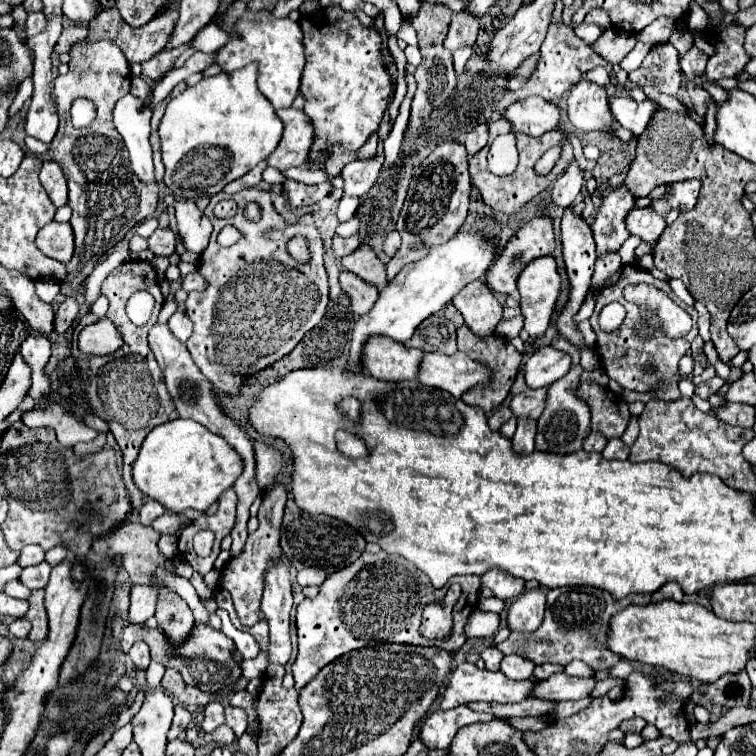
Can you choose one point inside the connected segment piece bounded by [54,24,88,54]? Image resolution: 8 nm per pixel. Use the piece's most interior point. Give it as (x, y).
(73, 34)

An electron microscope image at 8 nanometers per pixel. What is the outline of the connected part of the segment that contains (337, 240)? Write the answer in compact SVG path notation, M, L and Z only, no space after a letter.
M334 236L334 240L332 240L332 250L334 250L334 256L336 256L336 258L348 256L348 254L352 254L356 248L358 248L358 236L350 236L350 238Z

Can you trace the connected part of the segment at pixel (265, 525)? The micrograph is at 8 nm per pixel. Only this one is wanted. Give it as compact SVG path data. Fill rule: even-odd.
M276 484L270 492L266 492L262 496L262 504L260 504L260 512L258 512L258 522L260 522L258 530L248 534L248 540L246 540L242 552L228 560L228 564L224 566L224 570L220 572L220 578L218 578L218 586L232 594L238 618L244 626L254 626L262 618L260 598L264 592L264 576L268 572L268 566L274 564L282 556L278 542L280 542L280 522L282 522L282 514L284 514L286 494L288 492L286 492L284 484Z

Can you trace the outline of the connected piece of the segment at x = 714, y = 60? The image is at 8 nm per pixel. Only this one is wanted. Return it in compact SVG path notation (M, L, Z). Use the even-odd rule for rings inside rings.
M720 28L716 40L716 54L711 56L705 75L715 82L720 78L734 78L750 60L744 50L744 28Z

